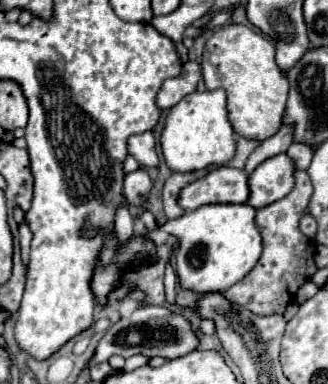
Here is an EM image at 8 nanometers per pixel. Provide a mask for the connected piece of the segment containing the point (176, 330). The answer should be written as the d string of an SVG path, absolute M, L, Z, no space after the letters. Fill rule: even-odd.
M140 307L130 317L122 317L118 323L114 323L106 335L100 339L96 347L96 355L90 359L88 367L108 361L112 355L132 357L132 355L144 355L144 357L164 357L164 359L178 359L188 355L200 345L198 333L192 329L190 321L184 319L178 313L172 313L166 307Z

